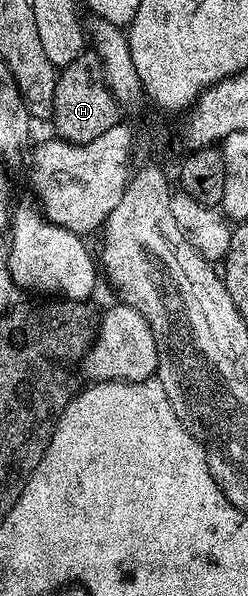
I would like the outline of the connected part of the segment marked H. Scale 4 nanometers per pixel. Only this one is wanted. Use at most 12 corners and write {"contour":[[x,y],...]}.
{"contour":[[96,52],[59,68],[55,138],[85,143],[121,122]]}

